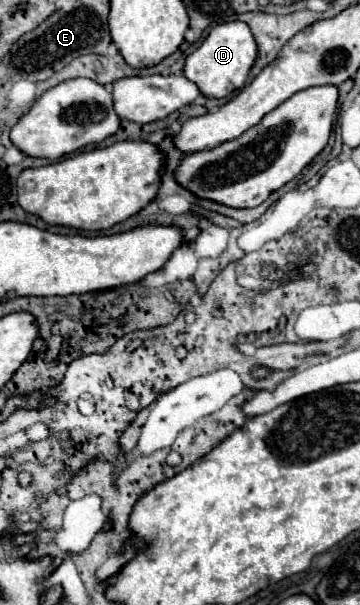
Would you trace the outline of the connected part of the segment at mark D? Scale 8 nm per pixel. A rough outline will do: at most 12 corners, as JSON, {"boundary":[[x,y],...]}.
{"boundary":[[244,22],[210,30],[184,64],[206,98],[240,90],[256,60]]}

